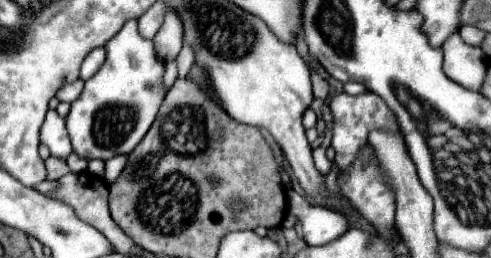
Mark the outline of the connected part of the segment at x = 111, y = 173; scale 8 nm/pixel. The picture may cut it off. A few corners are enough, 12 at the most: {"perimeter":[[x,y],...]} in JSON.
{"perimeter":[[128,154],[106,160],[104,180],[112,184],[126,166]]}

